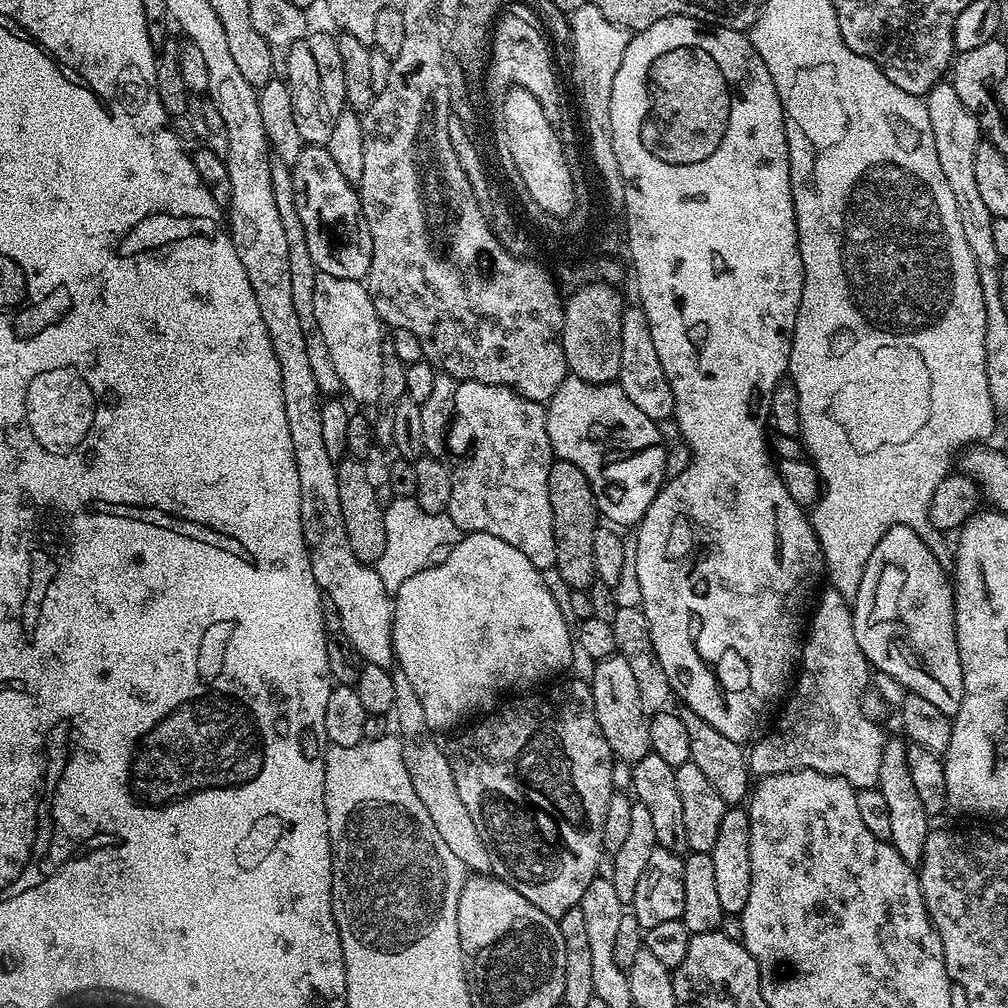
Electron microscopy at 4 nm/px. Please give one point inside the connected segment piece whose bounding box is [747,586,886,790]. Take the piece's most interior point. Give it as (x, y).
(823, 727)

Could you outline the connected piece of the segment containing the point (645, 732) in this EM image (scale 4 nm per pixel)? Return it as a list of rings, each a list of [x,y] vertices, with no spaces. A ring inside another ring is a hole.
[[[619,654],[595,661],[596,668],[590,679],[594,694],[594,714],[598,714],[598,726],[602,726],[602,735],[610,742],[610,750],[617,761],[625,764],[637,764],[652,751],[650,746],[650,716],[642,710],[638,698],[638,682],[630,671],[630,662]]]

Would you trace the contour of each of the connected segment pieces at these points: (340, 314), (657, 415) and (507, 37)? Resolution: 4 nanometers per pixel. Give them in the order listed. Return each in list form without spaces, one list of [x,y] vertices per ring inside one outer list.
[[[316,273],[314,282],[314,322],[322,330],[324,345],[328,347],[330,362],[334,362],[334,371],[342,378],[342,386],[347,395],[352,395],[360,404],[372,404],[381,399],[382,392],[382,344],[386,337],[386,328],[380,315],[374,310],[367,287],[359,280],[334,278],[334,274]]]
[[[639,306],[625,307],[622,314],[622,366],[618,383],[621,390],[646,414],[646,418],[657,422],[671,421],[676,410],[676,399],[672,393],[670,382],[662,370],[662,362],[658,362],[658,350],[654,350],[654,337],[650,334],[650,322],[644,309]]]
[[[508,10],[497,16],[490,29],[491,75],[498,82],[520,81],[530,94],[534,94],[534,98],[538,98],[538,102],[542,102],[546,118],[553,122],[559,121],[560,84],[556,81],[556,64],[552,61],[553,45],[545,29],[535,19],[527,20],[526,17],[512,11]]]

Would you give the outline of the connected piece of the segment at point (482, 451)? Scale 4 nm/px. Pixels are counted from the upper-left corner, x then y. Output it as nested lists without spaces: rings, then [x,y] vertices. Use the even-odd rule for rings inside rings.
[[[461,380],[454,394],[456,416],[469,429],[484,428],[474,440],[470,455],[463,461],[460,469],[452,472],[450,502],[446,513],[453,519],[461,533],[481,532],[494,534],[502,542],[510,542],[534,566],[541,570],[551,569],[556,563],[556,531],[554,530],[554,510],[550,510],[550,466],[554,453],[550,438],[546,434],[546,408],[544,404],[534,402],[513,388],[501,384],[487,384],[477,380]]]

